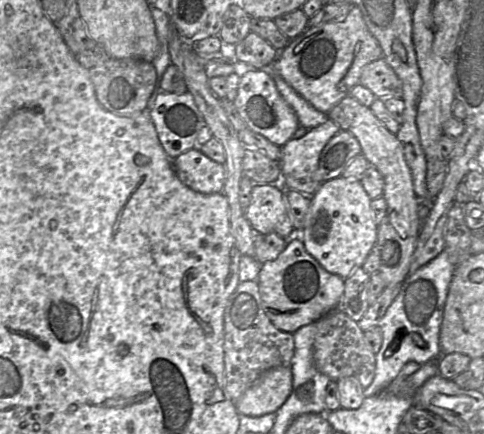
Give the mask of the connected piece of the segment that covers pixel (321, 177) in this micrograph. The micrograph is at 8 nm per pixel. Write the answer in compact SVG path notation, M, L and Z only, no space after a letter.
M339 130L320 154L316 179L324 183L341 177L349 162L361 152L361 145L357 138L348 131Z

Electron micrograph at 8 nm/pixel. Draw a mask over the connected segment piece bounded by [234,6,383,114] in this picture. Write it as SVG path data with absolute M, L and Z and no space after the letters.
M353 6L343 21L309 27L296 38L290 39L286 47L279 51L278 58L267 67L256 69L239 61L234 66L235 72L260 70L271 76L278 74L315 109L328 114L359 84L364 67L382 57L383 50L367 28L361 10Z

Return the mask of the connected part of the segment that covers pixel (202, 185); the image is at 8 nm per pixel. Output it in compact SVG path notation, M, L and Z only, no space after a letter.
M192 148L173 160L180 181L190 189L202 194L223 191L226 167L205 156L199 148Z

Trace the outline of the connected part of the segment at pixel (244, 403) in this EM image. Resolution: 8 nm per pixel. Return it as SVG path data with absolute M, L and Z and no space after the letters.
M280 366L264 372L240 398L234 401L239 414L258 417L275 413L292 392L290 366Z

